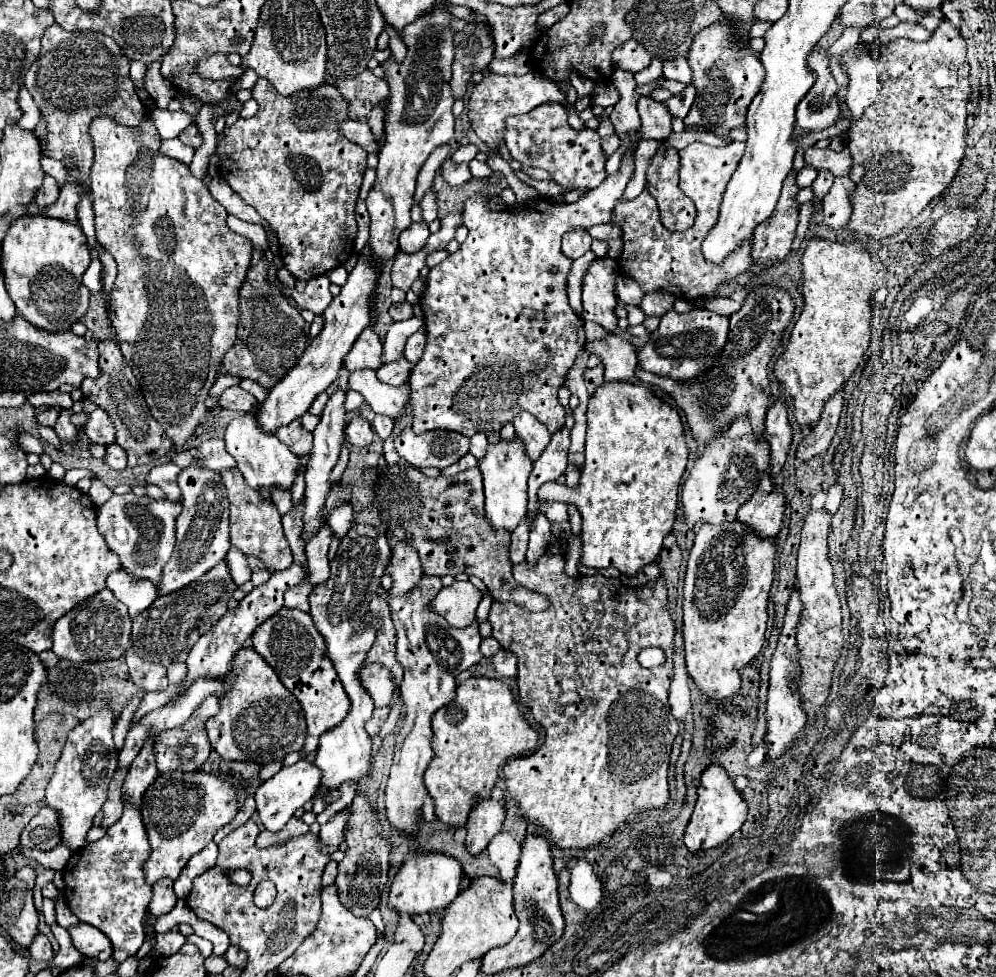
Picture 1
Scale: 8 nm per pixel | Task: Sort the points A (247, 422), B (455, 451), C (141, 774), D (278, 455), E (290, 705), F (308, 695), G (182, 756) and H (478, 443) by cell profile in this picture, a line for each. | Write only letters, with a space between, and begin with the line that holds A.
A D
B
C
E
F
G
H

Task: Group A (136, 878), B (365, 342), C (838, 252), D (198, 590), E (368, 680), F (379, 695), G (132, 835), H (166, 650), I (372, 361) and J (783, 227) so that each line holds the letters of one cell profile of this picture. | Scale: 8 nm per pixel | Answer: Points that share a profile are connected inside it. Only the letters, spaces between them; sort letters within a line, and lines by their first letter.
A G
B I
C
D H
E F
J

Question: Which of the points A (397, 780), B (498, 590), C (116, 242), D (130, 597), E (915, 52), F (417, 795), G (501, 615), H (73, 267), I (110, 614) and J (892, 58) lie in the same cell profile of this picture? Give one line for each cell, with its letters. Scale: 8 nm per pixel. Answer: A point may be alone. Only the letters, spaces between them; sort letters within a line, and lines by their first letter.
A F
B
C
D
E J
G
H
I

